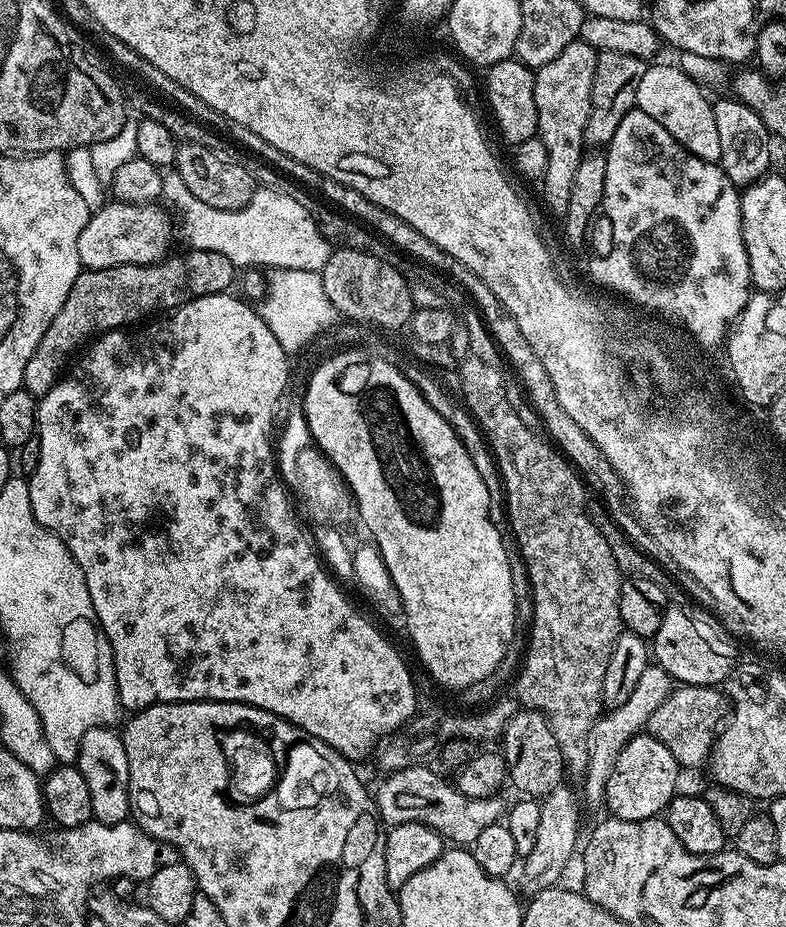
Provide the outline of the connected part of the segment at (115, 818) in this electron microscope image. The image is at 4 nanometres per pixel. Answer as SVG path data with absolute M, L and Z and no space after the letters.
M111 727L86 730L82 734L82 742L78 746L78 754L74 761L76 767L86 778L86 787L90 790L90 806L92 819L99 824L122 824L129 819L130 806L130 766L126 758L124 737Z

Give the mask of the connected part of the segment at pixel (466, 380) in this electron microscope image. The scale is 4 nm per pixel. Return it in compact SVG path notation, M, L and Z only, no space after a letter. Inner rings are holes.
M469 306L464 314L462 323L466 330L470 330L470 350L458 364L460 392L464 395L462 404L468 415L479 424L496 458L504 485L507 523L516 536L520 557L528 571L528 585L532 587L532 637L528 640L528 652L526 648L514 680L514 695L525 709L538 711L548 720L549 728L561 747L565 773L569 777L583 778L588 775L588 746L585 740L594 722L602 715L602 678L606 678L610 654L624 628L618 610L622 577L597 524L588 516L584 502L586 484L581 473L547 439L539 440L541 437L528 430L514 414L506 399L506 376L500 369L501 351L496 347L480 309Z

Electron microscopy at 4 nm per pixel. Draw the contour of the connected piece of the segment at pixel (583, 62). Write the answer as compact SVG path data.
M578 38L570 42L570 46L566 46L558 58L554 58L554 62L546 62L546 66L534 72L534 106L538 106L536 135L540 137L542 146L546 146L546 174L542 181L544 200L557 218L567 214L574 174L586 155L584 131L590 118L597 55L595 48Z

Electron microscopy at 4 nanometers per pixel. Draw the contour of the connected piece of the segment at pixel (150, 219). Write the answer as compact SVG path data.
M156 202L149 204L105 203L89 215L82 234L78 234L78 258L85 269L118 267L120 264L159 264L169 255L168 239L172 236L172 220Z

